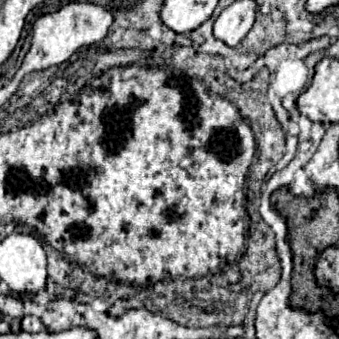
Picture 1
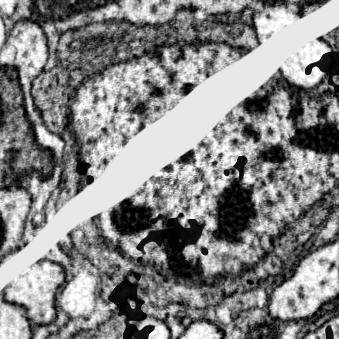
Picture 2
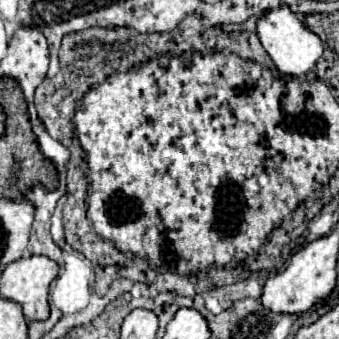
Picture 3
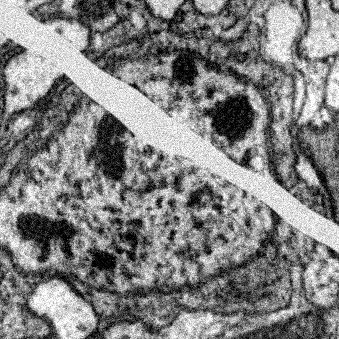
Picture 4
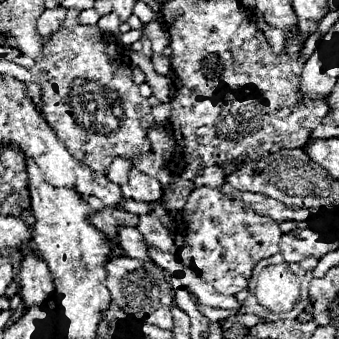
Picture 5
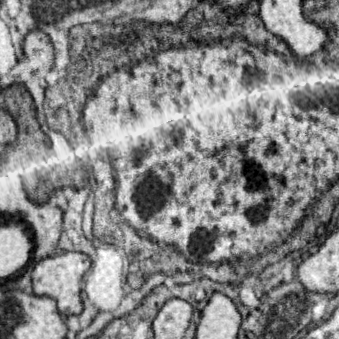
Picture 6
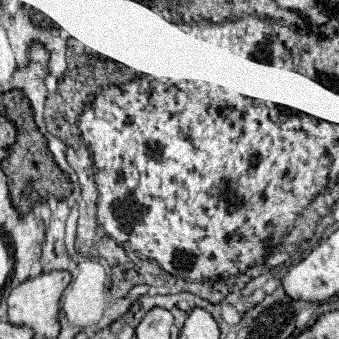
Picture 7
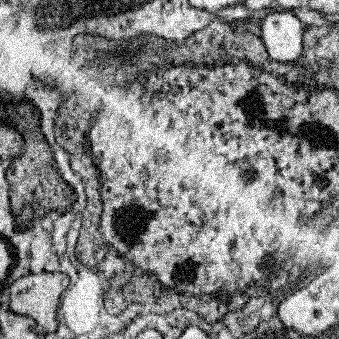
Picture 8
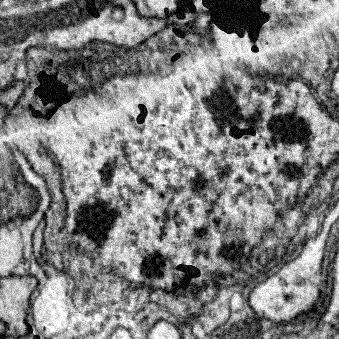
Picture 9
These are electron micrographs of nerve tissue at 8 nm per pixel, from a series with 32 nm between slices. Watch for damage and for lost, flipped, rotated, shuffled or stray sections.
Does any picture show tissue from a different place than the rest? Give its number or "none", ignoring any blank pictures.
5

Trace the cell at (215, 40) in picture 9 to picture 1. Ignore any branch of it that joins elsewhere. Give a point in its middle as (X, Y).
(19, 260)

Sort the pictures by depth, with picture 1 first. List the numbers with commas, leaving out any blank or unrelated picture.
1, 2, 3, 4, 6, 7, 8, 9

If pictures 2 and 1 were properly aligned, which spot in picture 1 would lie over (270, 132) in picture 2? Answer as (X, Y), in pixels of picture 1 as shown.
(72, 201)

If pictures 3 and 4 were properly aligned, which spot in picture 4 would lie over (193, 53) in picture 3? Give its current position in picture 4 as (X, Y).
(157, 291)

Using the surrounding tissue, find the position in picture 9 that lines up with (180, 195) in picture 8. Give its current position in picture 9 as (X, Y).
(143, 190)

